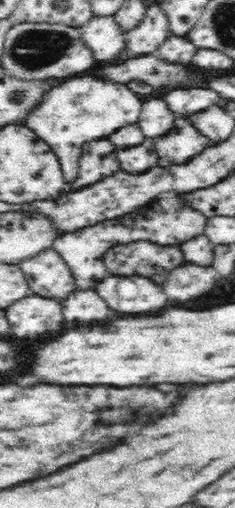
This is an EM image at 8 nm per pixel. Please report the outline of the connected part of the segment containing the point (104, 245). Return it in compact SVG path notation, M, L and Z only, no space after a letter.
M182 194L164 195L164 199L156 199L156 203L144 205L133 211L134 213L130 212L128 215L107 219L73 232L64 232L55 241L54 250L70 265L78 283L78 289L92 289L102 277L106 277L107 272L103 270L100 263L102 263L104 253L108 252L112 245L140 241L140 239L152 241L158 245L180 245L202 234L206 227L206 219L208 219L206 214L192 208L190 203L186 203Z

